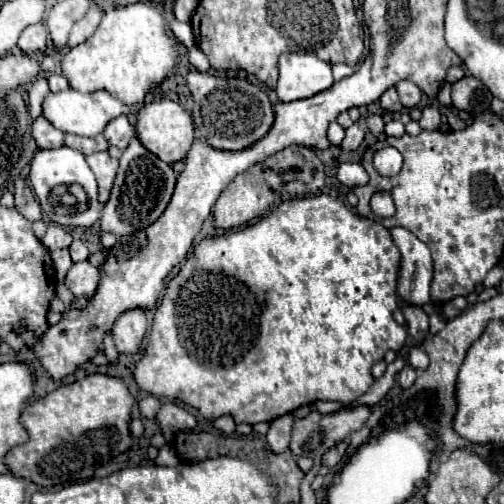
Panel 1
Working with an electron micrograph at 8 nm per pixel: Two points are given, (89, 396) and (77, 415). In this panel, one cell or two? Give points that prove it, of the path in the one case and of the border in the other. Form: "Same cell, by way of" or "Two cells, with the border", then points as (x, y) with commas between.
Same cell, by way of (83, 401)

